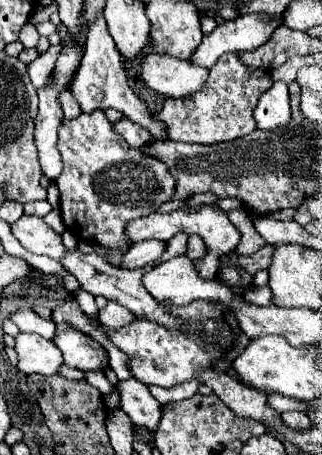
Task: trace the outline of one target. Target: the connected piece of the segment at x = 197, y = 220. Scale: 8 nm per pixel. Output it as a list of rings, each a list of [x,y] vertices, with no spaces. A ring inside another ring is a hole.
[[[201,204],[199,208],[191,210],[191,208],[179,208],[179,210],[171,210],[165,214],[151,214],[147,218],[137,218],[133,222],[129,222],[127,226],[127,236],[137,242],[137,240],[147,240],[147,238],[157,238],[157,240],[169,240],[175,234],[185,232],[185,234],[197,234],[203,238],[205,246],[207,246],[207,254],[196,262],[195,268],[199,276],[203,279],[214,279],[217,275],[219,266],[219,256],[231,252],[231,248],[235,248],[239,244],[241,234],[237,232],[237,228],[229,222],[227,212],[223,212],[219,206],[215,204]]]

